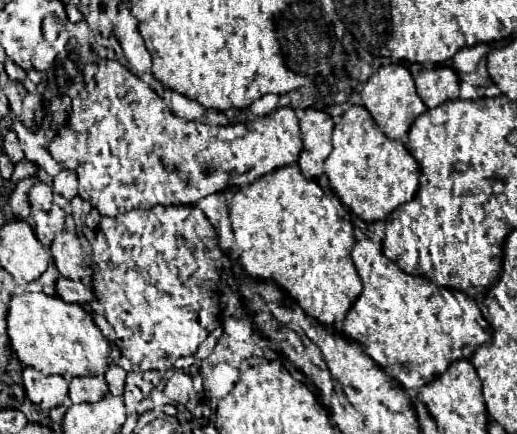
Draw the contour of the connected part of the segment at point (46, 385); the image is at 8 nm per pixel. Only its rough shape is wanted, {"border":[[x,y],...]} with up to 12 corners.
{"border":[[23,367],[29,401],[45,411],[61,405],[67,383]]}

